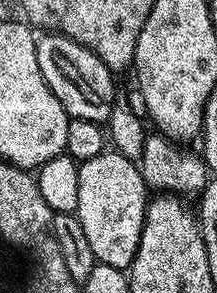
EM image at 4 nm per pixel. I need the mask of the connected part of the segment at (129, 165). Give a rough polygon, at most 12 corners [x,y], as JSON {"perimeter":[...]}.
{"perimeter":[[116,151],[79,165],[79,230],[100,265],[135,260],[149,190]]}

